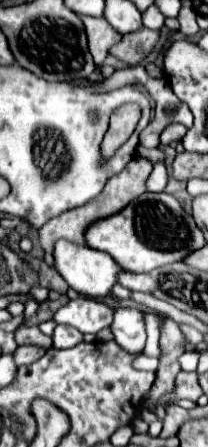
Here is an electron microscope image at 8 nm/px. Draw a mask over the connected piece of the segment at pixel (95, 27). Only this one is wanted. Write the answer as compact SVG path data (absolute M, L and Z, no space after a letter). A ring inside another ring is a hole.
M82 16L82 22L86 26L88 46L90 46L90 52L94 56L94 62L96 62L96 66L102 66L110 48L122 40L122 34L118 34L104 18Z

